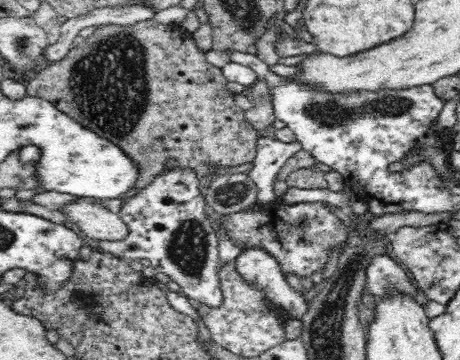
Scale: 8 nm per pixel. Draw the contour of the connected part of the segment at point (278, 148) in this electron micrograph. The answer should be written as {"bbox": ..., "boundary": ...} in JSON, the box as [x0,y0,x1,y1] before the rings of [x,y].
{"bbox":[246,136,303,203],"boundary":[[[259,136],[257,140],[256,156],[251,164],[251,168],[246,175],[256,183],[257,189],[257,203],[272,203],[275,201],[274,180],[280,169],[286,164],[289,158],[292,158],[296,153],[300,152],[303,146],[298,140],[291,143],[283,143],[279,140],[271,140],[270,138]]]}

